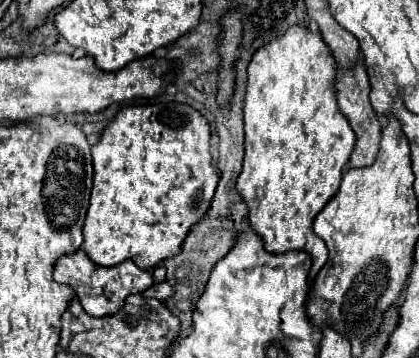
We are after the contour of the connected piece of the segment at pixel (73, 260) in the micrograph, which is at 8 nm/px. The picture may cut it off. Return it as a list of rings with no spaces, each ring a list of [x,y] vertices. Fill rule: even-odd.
[[[77,249],[71,255],[59,257],[55,261],[55,267],[53,267],[53,277],[55,277],[55,281],[69,285],[75,291],[75,295],[79,297],[83,309],[93,317],[103,317],[103,315],[117,313],[123,307],[127,295],[141,293],[143,289],[153,285],[151,273],[145,271],[145,269],[139,269],[131,259],[115,265],[113,269],[111,267],[101,267],[101,265],[93,263],[83,249]]]

